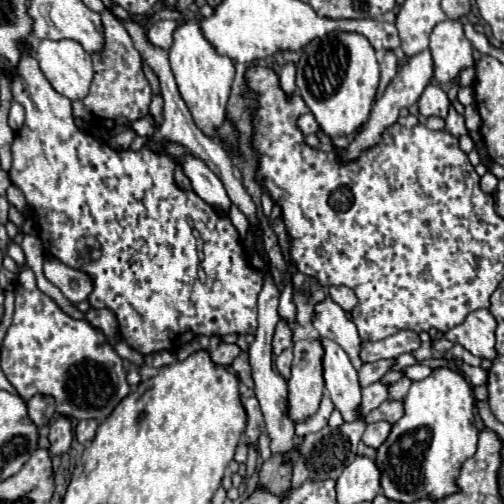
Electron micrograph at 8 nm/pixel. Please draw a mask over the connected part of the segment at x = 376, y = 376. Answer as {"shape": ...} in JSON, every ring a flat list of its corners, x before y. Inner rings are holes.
{"shape":[[378,360,378,362,372,362,372,364,364,364,360,370,358,370,358,380,360,380,360,386,366,388,374,382,378,382,392,366,392,360]]}

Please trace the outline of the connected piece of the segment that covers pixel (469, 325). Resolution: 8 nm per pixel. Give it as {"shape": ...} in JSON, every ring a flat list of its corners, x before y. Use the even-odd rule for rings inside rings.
{"shape":[[474,310,460,326,448,330,444,338,454,344,462,344,468,352,472,352,478,358,494,360,496,358,494,332,496,332,494,316,488,310]]}

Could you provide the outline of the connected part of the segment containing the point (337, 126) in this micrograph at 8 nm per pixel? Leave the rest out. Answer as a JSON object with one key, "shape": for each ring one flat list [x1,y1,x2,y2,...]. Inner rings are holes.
{"shape":[[330,32,302,50,302,58,296,68,298,94,314,114,322,134,328,138,348,136,368,120,380,80,380,70,374,48,364,36,350,32]]}

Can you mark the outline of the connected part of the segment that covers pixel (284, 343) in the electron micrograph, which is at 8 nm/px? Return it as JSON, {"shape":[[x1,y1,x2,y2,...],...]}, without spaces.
{"shape":[[280,320,276,326,276,332,274,332,274,342,272,342,274,356,278,356,282,350,286,350,290,346,292,346,292,326,288,322]]}

